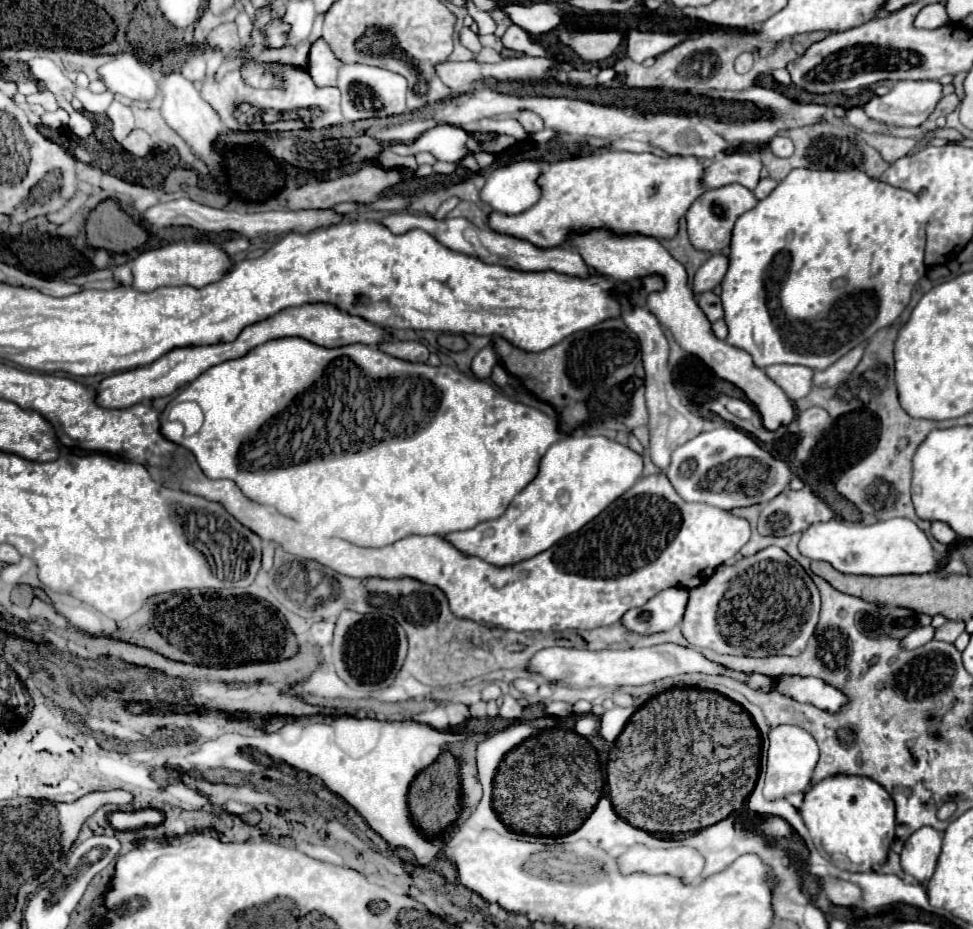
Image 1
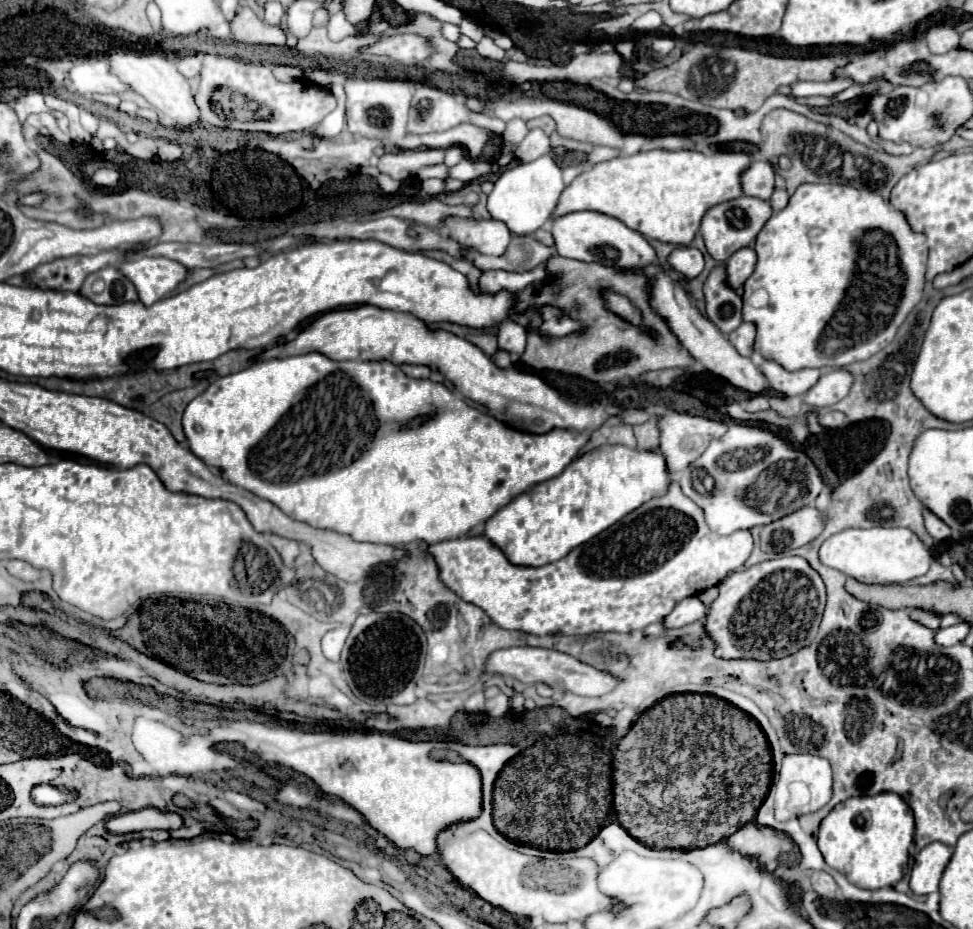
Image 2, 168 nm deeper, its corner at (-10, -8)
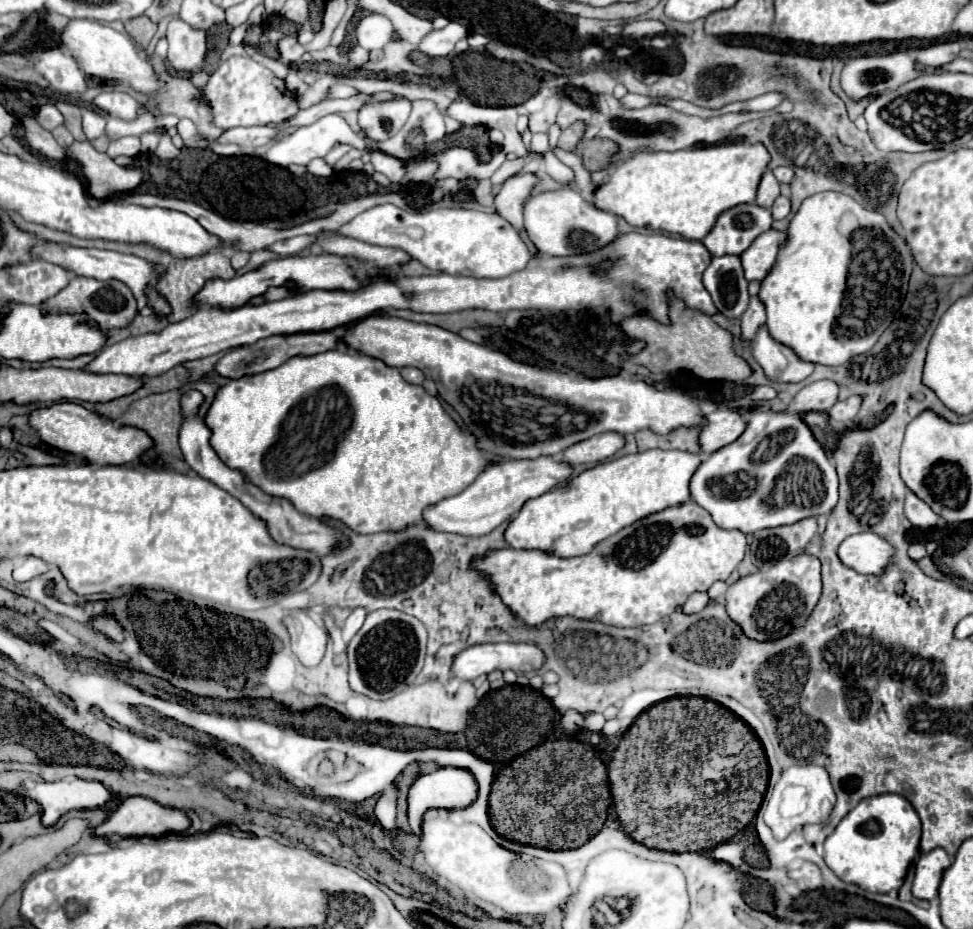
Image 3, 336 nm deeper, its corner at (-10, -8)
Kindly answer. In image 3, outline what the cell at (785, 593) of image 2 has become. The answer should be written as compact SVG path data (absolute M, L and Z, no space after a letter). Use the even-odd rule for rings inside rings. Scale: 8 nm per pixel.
M795 556L779 560L767 570L743 576L733 582L725 592L725 608L733 622L737 622L743 634L757 642L773 642L795 628L803 628L813 608L821 598L821 564L815 556Z

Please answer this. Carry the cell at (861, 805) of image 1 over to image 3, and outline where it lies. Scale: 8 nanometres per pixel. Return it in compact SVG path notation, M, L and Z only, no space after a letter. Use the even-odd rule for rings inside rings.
M881 794L861 800L837 824L823 844L823 858L843 882L883 894L901 888L907 868L919 852L919 838L921 820L909 800L899 794Z

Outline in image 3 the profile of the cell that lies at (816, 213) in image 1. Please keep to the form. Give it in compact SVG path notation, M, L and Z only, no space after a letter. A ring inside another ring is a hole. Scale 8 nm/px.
M833 190L805 198L785 234L777 262L761 280L757 294L767 312L765 326L771 338L789 346L801 360L825 366L841 366L869 352L893 322L909 288L913 254L905 238L889 226L881 212L867 210L855 198Z

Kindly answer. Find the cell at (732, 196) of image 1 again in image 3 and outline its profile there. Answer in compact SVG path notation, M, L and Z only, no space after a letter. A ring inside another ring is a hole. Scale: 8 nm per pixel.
M739 204L725 210L709 234L703 238L705 248L711 256L741 254L749 244L771 228L771 212L757 204Z

